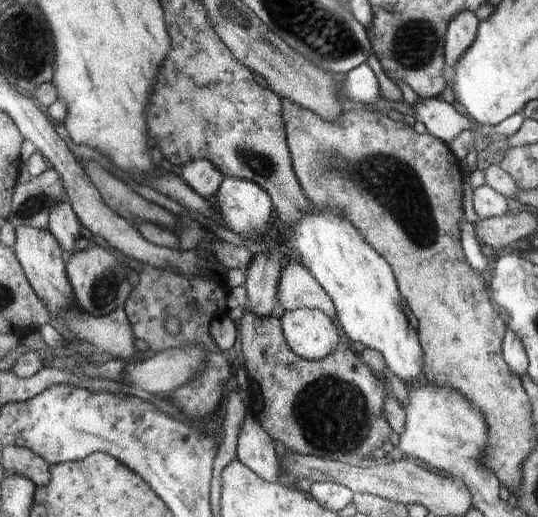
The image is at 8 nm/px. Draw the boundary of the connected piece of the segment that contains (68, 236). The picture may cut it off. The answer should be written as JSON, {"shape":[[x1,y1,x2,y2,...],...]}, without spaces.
{"shape":[[66,199,62,202,57,202,57,205,51,208,49,225,47,226,47,229,56,237,63,251,69,255,74,253,73,250,76,239,82,237,80,234,80,231,82,231,81,222,72,209]]}

